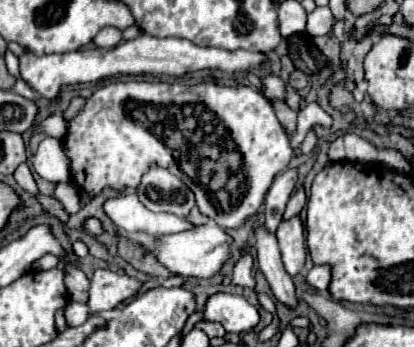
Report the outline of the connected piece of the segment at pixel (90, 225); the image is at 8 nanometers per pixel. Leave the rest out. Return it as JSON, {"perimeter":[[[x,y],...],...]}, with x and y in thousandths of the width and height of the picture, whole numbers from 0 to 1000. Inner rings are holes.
{"perimeter":[[[205,628],[205,640],[200,640],[200,663],[210,669],[210,674],[220,674],[220,680],[239,680],[239,674],[249,674],[254,669],[254,657],[249,657],[249,640],[239,634],[239,628]]]}

